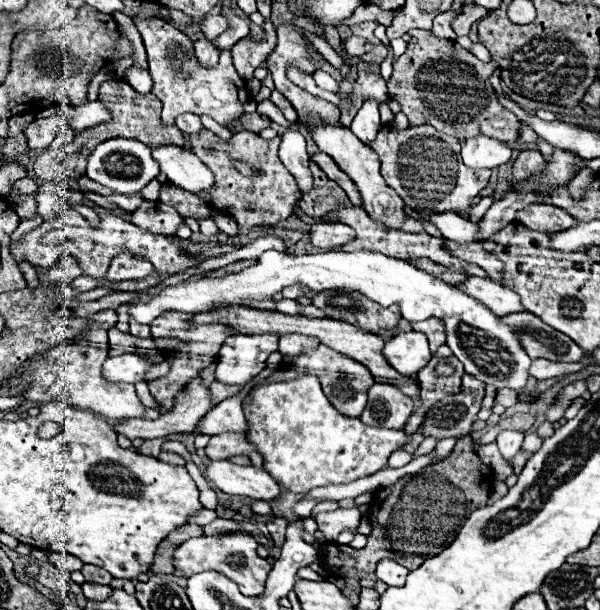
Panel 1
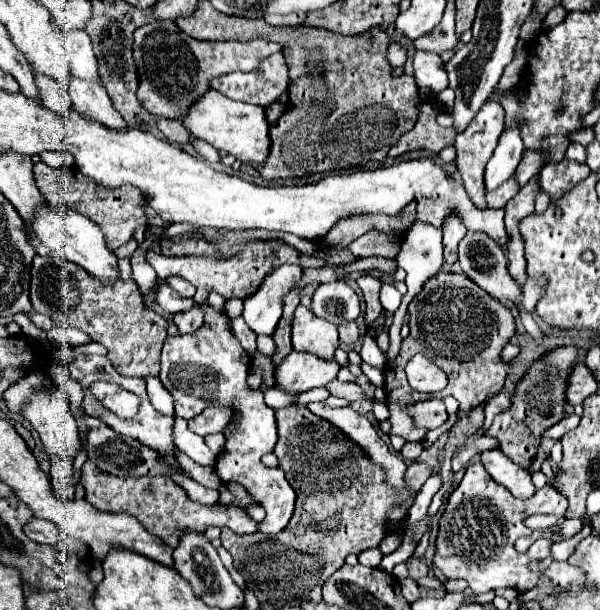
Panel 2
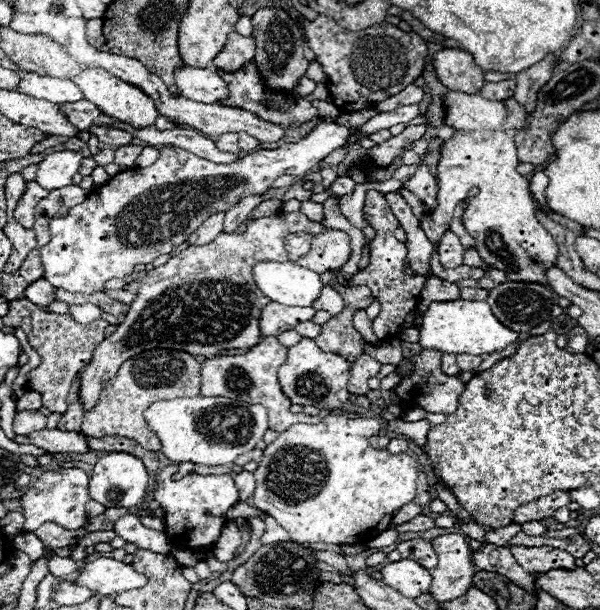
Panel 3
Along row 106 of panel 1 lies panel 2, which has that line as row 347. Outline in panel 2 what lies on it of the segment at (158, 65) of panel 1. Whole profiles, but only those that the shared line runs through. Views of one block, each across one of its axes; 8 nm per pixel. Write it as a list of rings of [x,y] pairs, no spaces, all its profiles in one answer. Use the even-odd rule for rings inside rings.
[[[202,304],[206,312],[204,326],[198,332],[186,336],[168,336],[162,348],[162,370],[160,380],[174,398],[174,416],[190,420],[208,406],[228,406],[240,418],[224,430],[226,448],[218,454],[216,474],[226,482],[238,482],[244,490],[266,510],[266,518],[258,524],[260,532],[276,534],[290,522],[296,494],[288,484],[282,468],[266,468],[262,456],[272,452],[278,440],[274,410],[264,404],[264,394],[252,390],[246,382],[250,362],[242,362],[244,348],[238,338],[230,332],[230,320],[224,312],[214,312],[208,304]]]

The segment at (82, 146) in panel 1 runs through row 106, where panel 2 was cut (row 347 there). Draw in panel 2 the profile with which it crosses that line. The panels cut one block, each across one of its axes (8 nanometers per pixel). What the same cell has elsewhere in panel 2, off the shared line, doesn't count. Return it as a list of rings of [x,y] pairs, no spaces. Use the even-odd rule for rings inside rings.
[[[34,256],[30,300],[38,314],[64,318],[66,324],[86,332],[94,342],[106,346],[108,360],[122,376],[158,376],[160,350],[168,336],[168,320],[146,308],[134,280],[120,280],[114,286],[104,286],[94,280],[84,268],[54,256]]]

